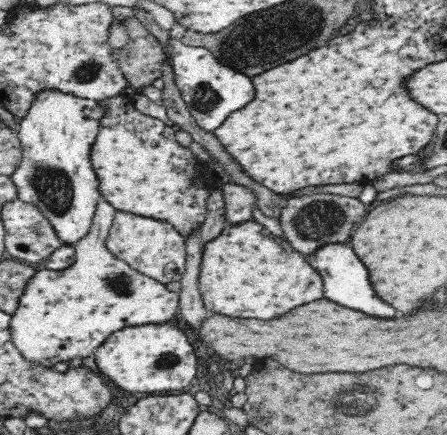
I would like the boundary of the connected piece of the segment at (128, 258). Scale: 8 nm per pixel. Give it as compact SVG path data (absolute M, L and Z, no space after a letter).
M116 211L104 242L115 258L162 284L180 281L185 273L186 241L169 222Z

